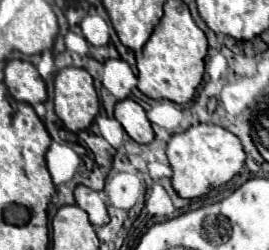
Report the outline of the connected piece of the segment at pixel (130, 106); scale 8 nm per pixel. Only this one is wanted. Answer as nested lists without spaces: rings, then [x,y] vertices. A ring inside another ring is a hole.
[[[131,98],[117,102],[115,106],[115,118],[121,122],[125,132],[141,144],[147,144],[155,138],[155,132],[151,128],[151,122],[145,116],[145,110]]]

